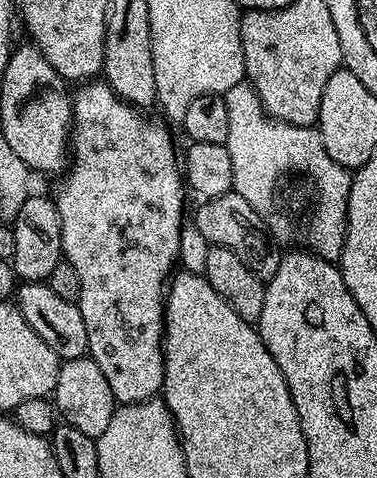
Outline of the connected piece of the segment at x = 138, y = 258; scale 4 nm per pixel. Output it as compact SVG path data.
M91 79L76 89L79 90L74 90L73 93L73 160L62 178L64 181L60 183L59 190L53 193L53 200L61 219L61 247L65 260L73 267L73 271L77 271L77 279L81 279L81 295L77 304L81 311L81 319L85 319L87 352L97 363L97 367L101 367L105 379L109 379L109 387L113 390L116 402L119 405L139 405L143 401L158 398L163 388L165 302L169 278L176 272L175 264L178 263L179 252L183 249L183 208L187 205L189 193L185 188L181 157L178 152L175 154L175 141L171 138L172 130L166 120L150 121L143 114L146 112L121 100L106 80Z

